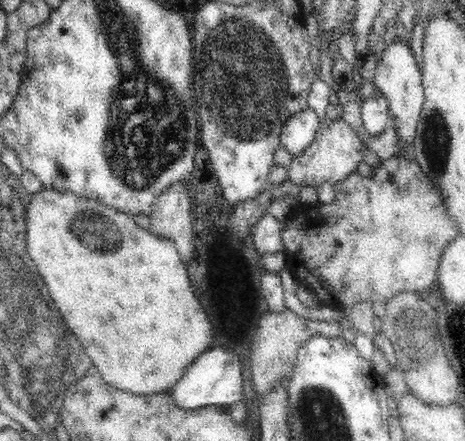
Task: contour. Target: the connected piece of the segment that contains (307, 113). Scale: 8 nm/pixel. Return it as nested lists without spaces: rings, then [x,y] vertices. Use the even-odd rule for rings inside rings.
[[[311,107],[295,112],[283,125],[280,146],[285,148],[293,157],[303,152],[313,142],[320,129],[320,122],[321,119]]]

